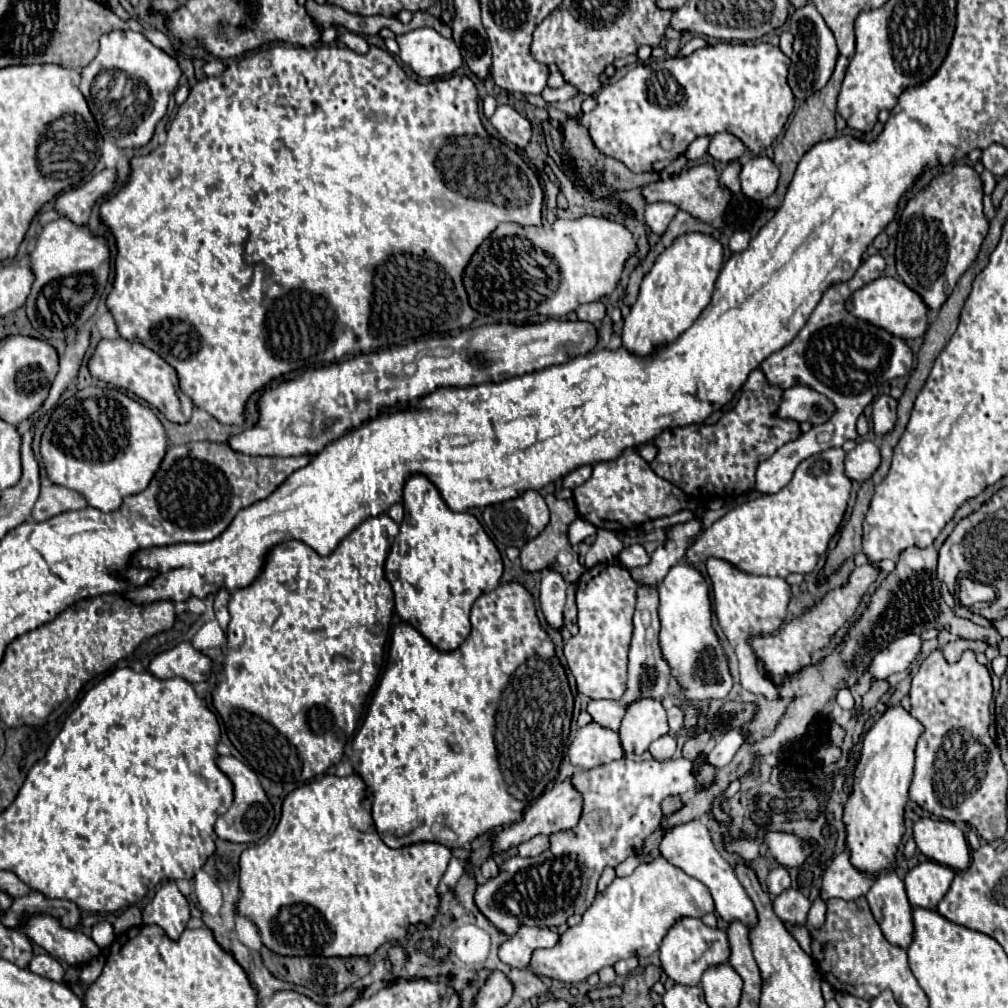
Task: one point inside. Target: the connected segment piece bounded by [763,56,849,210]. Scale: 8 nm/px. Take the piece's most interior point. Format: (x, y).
(814, 122)

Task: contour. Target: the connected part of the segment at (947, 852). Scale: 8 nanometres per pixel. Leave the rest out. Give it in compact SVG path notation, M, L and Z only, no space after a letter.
M921 818L913 826L913 836L917 848L929 860L935 860L953 870L965 870L969 866L971 854L967 840L953 822Z

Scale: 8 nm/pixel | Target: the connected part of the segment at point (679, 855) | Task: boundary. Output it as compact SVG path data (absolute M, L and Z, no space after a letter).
M691 820L687 824L671 828L665 834L665 838L661 840L659 850L671 864L681 868L685 874L701 880L711 890L711 896L715 900L715 908L719 908L719 916L725 922L741 920L741 924L745 924L747 928L753 928L753 924L757 924L757 912L753 908L753 902L749 900L743 884L737 880L731 864L715 848L711 834L709 834L707 826L701 824L701 820Z

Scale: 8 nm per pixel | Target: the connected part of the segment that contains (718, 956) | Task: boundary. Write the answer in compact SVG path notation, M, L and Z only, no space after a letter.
M681 918L663 938L659 948L659 958L661 958L661 968L673 982L685 986L697 986L705 970L717 964L725 964L729 960L729 936L725 936L725 930L709 928L697 918Z

